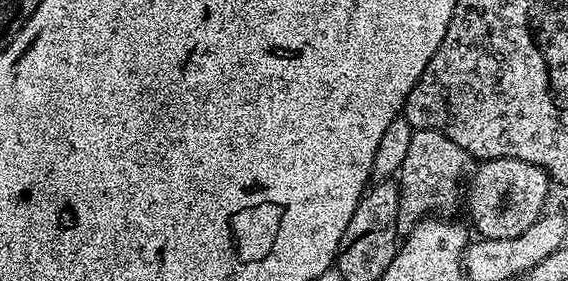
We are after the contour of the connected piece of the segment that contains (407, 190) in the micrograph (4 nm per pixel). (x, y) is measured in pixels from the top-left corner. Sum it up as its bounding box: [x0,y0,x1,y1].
[397,129,469,233]

